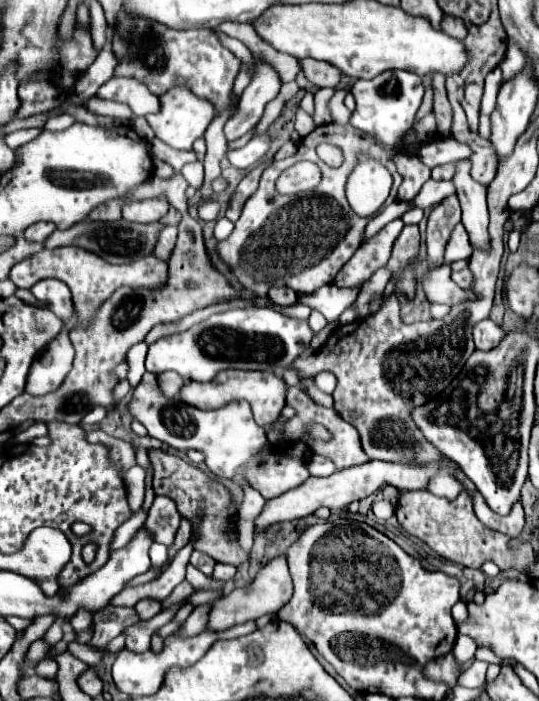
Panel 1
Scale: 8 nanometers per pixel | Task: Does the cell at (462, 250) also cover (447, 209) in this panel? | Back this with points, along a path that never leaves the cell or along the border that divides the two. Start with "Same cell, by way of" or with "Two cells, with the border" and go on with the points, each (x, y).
Two cells, with the border (441, 265), (441, 259), (452, 230), (454, 226), (461, 223)

